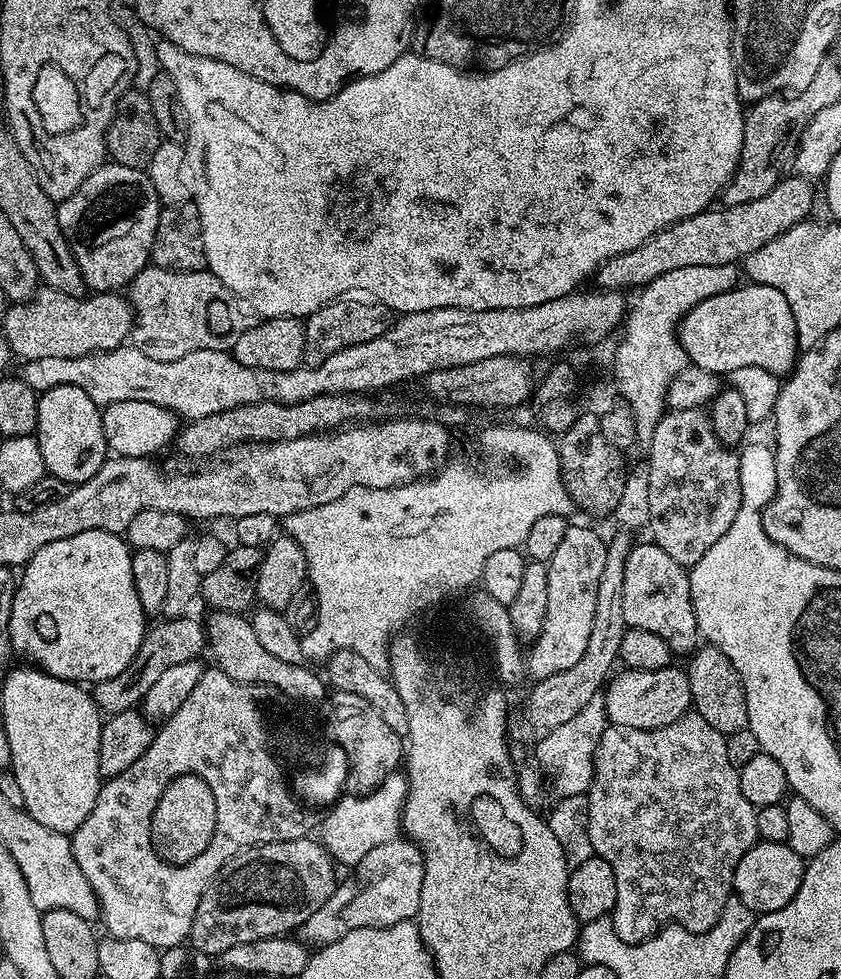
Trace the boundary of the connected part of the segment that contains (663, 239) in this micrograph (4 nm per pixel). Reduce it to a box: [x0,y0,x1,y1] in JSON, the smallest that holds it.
[594,174,813,290]

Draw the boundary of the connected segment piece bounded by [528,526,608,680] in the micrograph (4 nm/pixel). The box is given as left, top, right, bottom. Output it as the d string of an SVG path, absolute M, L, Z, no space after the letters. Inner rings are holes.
M570 526L554 558L549 560L550 595L546 601L546 622L542 634L531 641L528 652L528 672L536 680L545 680L550 674L570 670L586 651L590 630L594 626L594 605L598 602L598 578L606 566L608 545L592 528Z

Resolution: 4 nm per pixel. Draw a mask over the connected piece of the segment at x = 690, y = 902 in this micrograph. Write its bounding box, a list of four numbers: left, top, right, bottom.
[586,710,758,944]

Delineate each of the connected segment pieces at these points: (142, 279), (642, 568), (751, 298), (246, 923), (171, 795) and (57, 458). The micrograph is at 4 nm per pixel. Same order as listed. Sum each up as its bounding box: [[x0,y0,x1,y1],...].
[[126,266,254,362],[622,542,698,653],[680,283,801,378],[190,839,338,958],[152,776,216,864],[34,386,109,486]]

